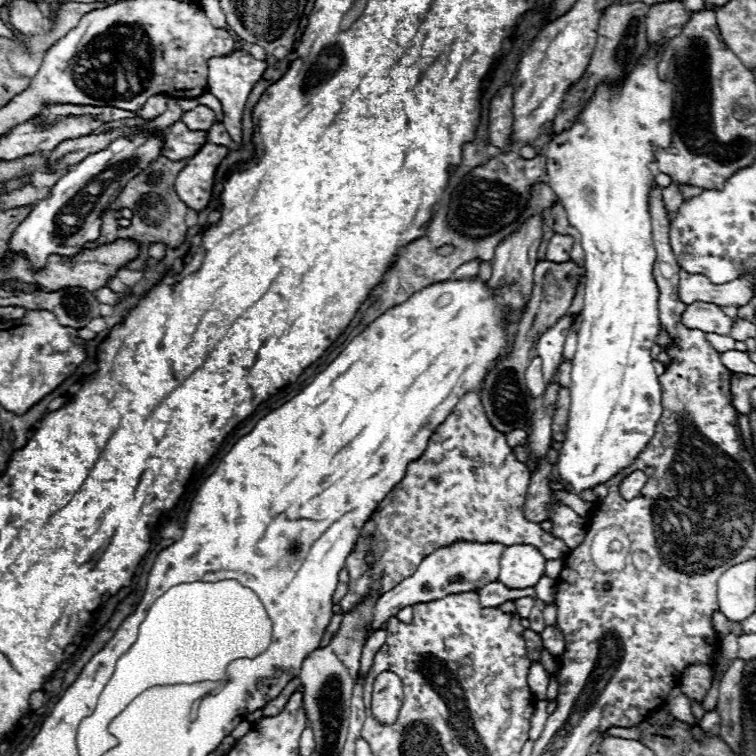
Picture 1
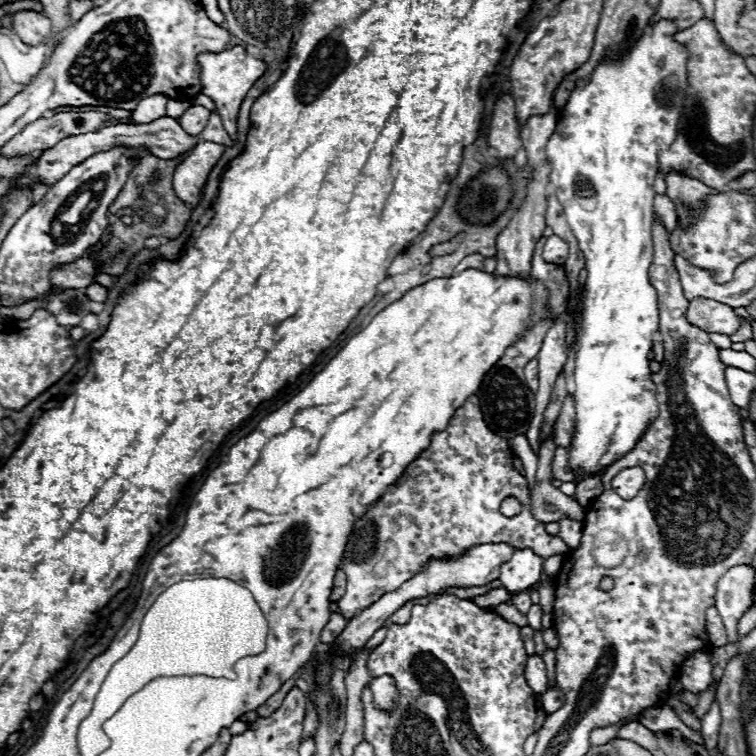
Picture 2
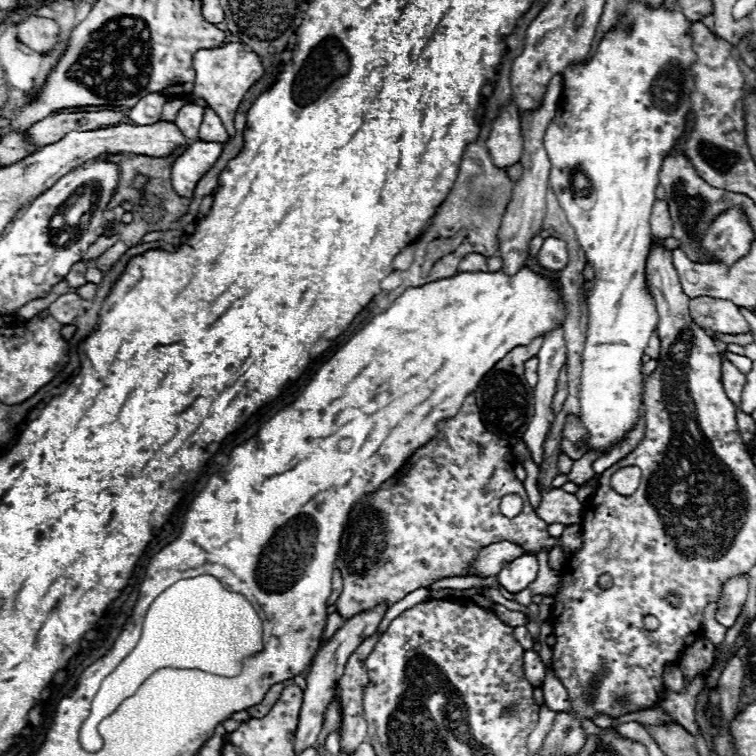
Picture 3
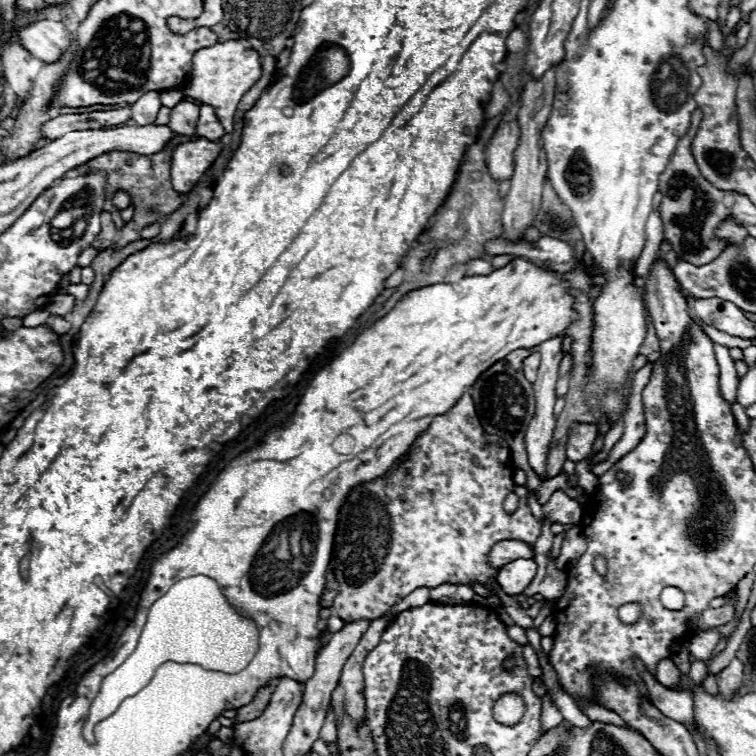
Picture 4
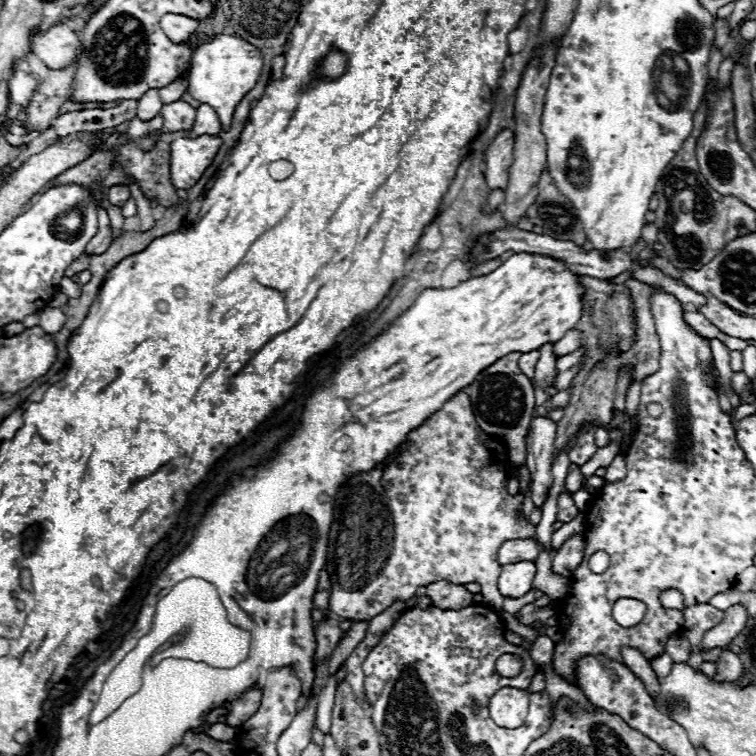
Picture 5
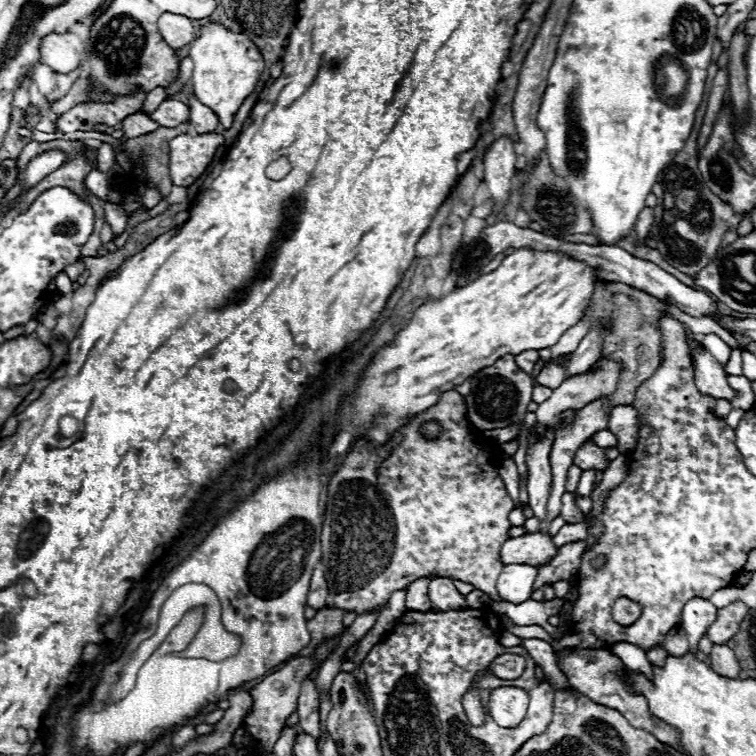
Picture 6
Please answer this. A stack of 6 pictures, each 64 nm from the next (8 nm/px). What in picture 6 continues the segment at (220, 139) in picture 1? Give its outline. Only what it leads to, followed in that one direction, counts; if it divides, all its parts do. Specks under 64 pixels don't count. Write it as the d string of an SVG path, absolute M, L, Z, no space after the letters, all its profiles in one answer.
M194 96L190 98L190 126L198 132L214 132L218 128L218 116L204 104L200 104Z

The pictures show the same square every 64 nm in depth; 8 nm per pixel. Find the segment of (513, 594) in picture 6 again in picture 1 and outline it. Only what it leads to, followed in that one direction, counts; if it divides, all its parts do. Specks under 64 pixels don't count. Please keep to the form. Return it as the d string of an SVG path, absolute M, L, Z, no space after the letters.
M514 544L508 546L500 558L498 580L510 588L530 588L534 586L546 570L546 558L536 546Z

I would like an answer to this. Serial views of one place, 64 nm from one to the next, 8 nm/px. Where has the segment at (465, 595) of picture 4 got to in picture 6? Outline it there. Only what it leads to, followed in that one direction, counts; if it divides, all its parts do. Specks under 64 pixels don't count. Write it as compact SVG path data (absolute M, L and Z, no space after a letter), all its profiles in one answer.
M436 578L432 586L432 606L436 610L460 610L466 608L466 596L456 590L452 580L448 578Z

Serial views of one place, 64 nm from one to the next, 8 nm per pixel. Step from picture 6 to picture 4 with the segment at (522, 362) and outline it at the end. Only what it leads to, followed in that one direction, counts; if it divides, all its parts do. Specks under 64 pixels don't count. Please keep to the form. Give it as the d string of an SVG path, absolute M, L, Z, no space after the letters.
M534 352L532 356L528 356L528 358L524 360L524 366L522 366L526 380L528 380L528 382L532 382L532 384L536 382L536 370L538 370L538 362L540 362L540 354L538 354L538 352Z

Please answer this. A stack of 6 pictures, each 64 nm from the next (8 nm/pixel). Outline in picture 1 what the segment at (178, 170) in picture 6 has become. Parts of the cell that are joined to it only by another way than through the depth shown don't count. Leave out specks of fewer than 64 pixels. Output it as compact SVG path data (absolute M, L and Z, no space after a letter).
M208 142L200 148L196 156L188 160L186 168L176 178L176 192L180 200L188 204L188 208L200 212L210 204L216 168L226 156L228 156L226 146Z

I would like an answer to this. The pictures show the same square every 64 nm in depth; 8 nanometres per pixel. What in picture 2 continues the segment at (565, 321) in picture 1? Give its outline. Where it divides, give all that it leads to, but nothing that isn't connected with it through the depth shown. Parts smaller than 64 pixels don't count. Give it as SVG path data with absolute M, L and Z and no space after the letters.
M554 322L552 328L546 332L542 346L536 354L536 358L540 360L540 388L536 392L536 412L534 418L530 422L530 428L526 432L526 438L532 446L534 452L538 452L540 444L538 444L538 436L540 436L540 428L544 422L544 410L550 404L550 394L552 394L552 386L556 382L556 378L562 372L562 366L566 362L566 322Z

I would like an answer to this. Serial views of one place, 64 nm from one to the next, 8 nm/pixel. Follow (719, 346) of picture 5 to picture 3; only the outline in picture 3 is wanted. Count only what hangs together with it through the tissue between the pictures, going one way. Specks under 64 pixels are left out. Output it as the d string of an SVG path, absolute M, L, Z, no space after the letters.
M722 358L724 364L722 364L722 380L724 380L724 390L728 392L728 398L740 406L742 402L742 390L744 390L744 384L746 384L746 376L736 368L732 366L726 358Z

